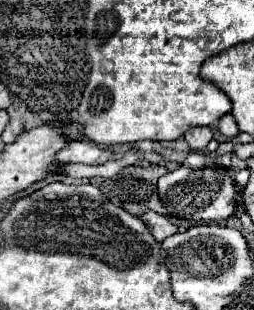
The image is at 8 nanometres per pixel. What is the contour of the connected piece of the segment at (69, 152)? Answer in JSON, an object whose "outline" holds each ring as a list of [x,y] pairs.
{"outline":[[[68,142],[60,152],[56,154],[59,162],[80,162],[80,164],[88,164],[88,166],[98,166],[104,164],[110,158],[110,150],[96,146],[94,142]]]}

